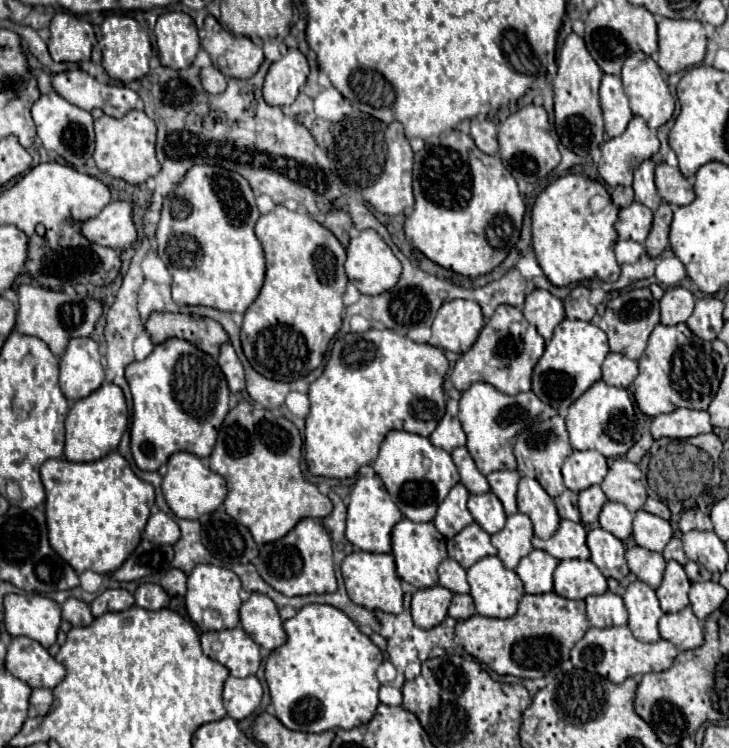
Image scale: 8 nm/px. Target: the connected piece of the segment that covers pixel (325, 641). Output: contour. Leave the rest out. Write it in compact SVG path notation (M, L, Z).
M328 604L304 606L294 618L284 622L284 630L288 634L286 644L276 648L266 660L266 682L276 718L286 728L304 732L324 732L334 728L350 730L368 724L378 708L380 682L376 678L376 670L384 660L380 648L366 634L362 634L344 612Z

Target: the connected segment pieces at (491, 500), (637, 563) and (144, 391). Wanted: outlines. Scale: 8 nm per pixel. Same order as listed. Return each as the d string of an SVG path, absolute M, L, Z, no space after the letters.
M486 492L486 494L474 494L468 498L468 510L474 516L474 520L488 532L488 534L496 534L498 530L504 528L506 524L506 514L504 514L504 506L498 500L498 496L494 492Z
M634 546L634 548L626 550L626 560L628 560L630 572L634 572L650 588L656 590L662 584L662 576L664 576L664 568L666 568L662 554Z
M166 340L142 360L126 368L126 380L134 398L132 404L132 456L140 470L158 470L174 452L192 452L208 458L224 416L228 414L230 390L212 356L186 340Z

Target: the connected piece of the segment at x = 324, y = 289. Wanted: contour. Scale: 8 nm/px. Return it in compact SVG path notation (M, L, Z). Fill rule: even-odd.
M276 206L270 214L260 216L256 224L256 236L262 242L266 254L266 280L258 298L244 312L240 332L242 350L252 368L260 372L264 378L278 382L294 382L298 378L308 376L322 364L330 340L342 326L342 296L348 284L344 272L346 250L336 240L336 236L328 228L312 220L310 214L292 212L286 206Z

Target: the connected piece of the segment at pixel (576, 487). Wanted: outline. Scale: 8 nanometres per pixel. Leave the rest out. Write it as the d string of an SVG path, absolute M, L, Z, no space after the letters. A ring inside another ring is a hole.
M572 452L562 466L564 484L572 492L582 492L594 484L602 484L606 472L606 458L600 456L600 452Z

